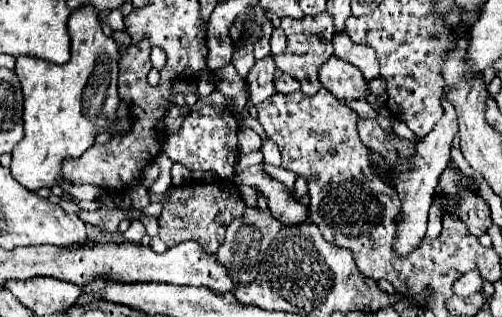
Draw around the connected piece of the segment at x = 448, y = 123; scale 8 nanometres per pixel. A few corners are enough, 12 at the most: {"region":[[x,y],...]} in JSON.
{"region":[[455,108],[417,144],[415,168],[395,174],[397,258],[425,238],[439,176],[451,162]]}

